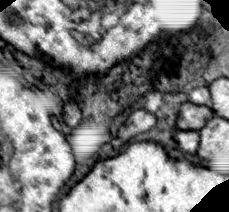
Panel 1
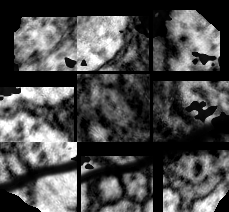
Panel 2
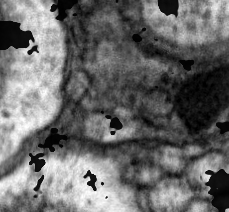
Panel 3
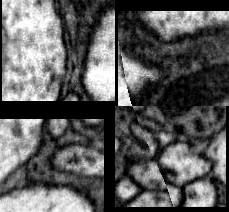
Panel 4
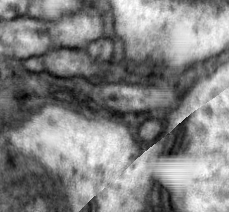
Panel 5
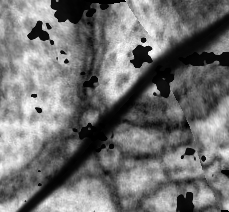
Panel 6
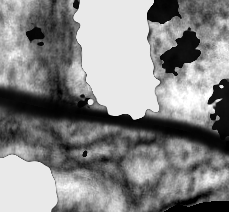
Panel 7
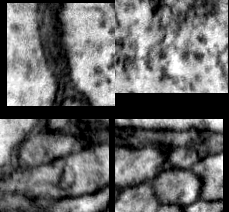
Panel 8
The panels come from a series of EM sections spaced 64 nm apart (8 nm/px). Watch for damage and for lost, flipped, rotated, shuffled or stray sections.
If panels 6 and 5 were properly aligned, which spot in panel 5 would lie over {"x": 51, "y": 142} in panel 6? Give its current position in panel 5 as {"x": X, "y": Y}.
{"x": 191, "y": 102}

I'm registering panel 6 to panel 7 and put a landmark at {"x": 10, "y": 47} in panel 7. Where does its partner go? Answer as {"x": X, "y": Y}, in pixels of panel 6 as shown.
{"x": 23, "y": 48}

